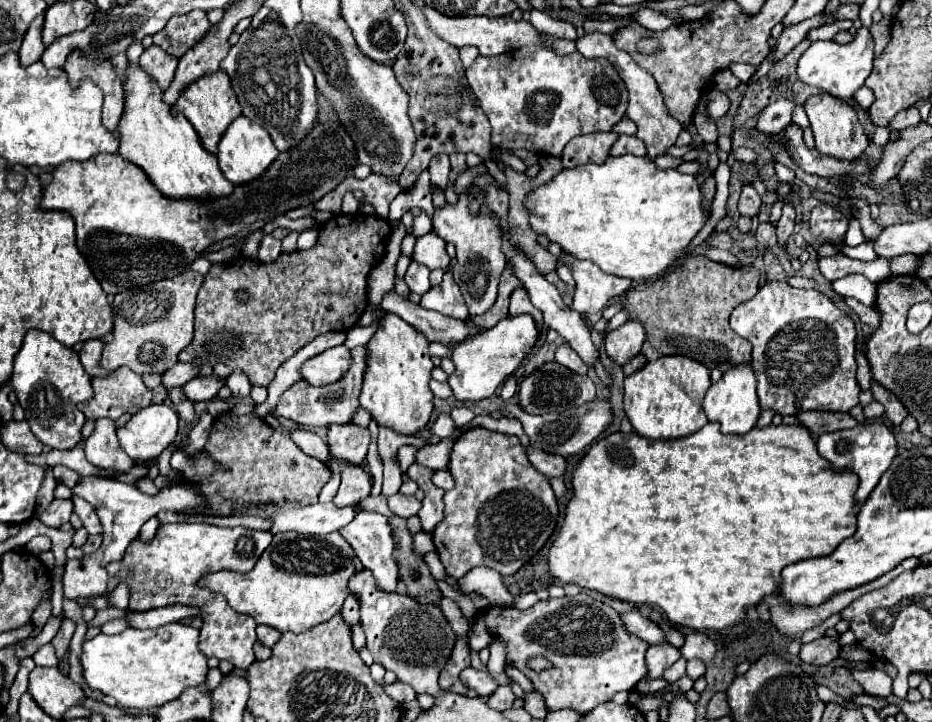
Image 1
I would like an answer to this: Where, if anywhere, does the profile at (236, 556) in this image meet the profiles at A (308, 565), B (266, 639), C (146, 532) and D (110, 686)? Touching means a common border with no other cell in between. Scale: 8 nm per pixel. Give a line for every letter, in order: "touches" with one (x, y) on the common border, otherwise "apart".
A: touches (234, 572)
B: touches (255, 633)
C: touches (152, 538)
D: touches (199, 647)

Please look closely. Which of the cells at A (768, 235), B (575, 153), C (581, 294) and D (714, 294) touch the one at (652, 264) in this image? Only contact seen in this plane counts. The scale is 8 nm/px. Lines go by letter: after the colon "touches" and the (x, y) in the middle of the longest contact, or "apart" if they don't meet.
A: apart
B: touches (587, 163)
C: touches (598, 267)
D: touches (662, 274)

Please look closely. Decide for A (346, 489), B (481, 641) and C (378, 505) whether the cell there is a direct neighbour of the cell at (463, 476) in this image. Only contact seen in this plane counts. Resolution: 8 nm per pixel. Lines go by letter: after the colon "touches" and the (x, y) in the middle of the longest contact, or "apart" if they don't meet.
A: apart
B: apart
C: apart

